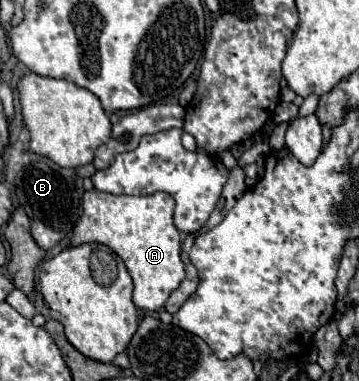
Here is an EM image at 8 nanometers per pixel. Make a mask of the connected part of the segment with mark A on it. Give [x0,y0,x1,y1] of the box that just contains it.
[71,189,185,311]

